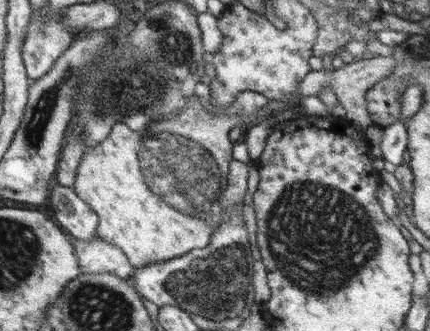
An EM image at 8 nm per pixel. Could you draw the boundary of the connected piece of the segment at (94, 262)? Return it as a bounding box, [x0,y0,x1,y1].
[70,237,135,288]

